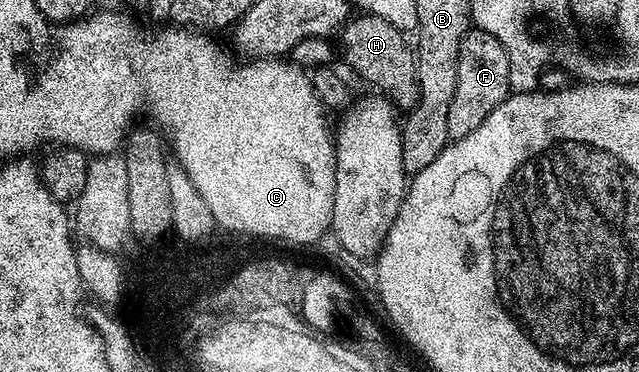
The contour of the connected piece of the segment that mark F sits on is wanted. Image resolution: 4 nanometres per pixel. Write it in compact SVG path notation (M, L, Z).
M471 28L459 51L456 89L448 109L448 137L457 139L476 131L476 127L480 127L480 123L484 123L484 119L488 119L488 115L492 115L492 111L500 107L500 103L511 93L508 51L504 51L496 35L488 35L488 31L483 29Z

